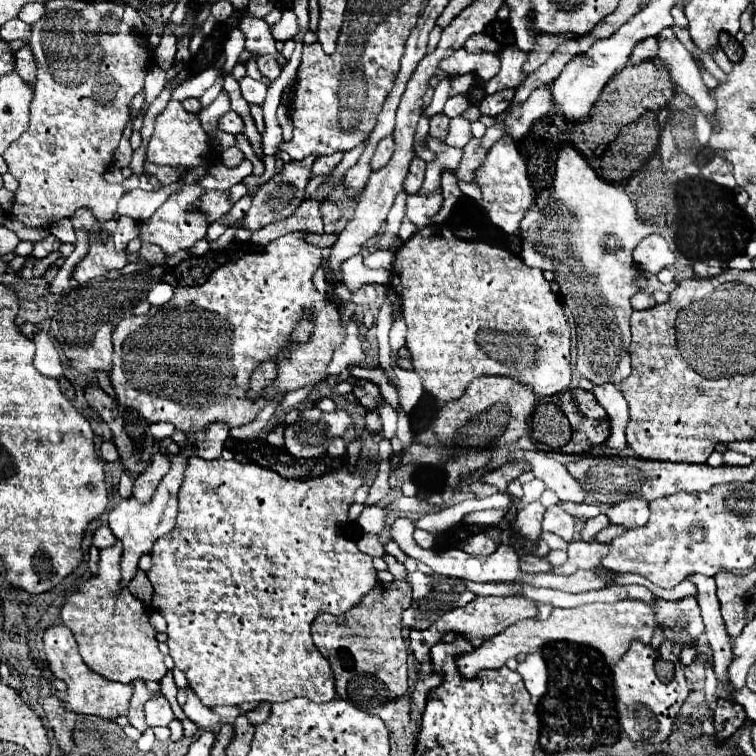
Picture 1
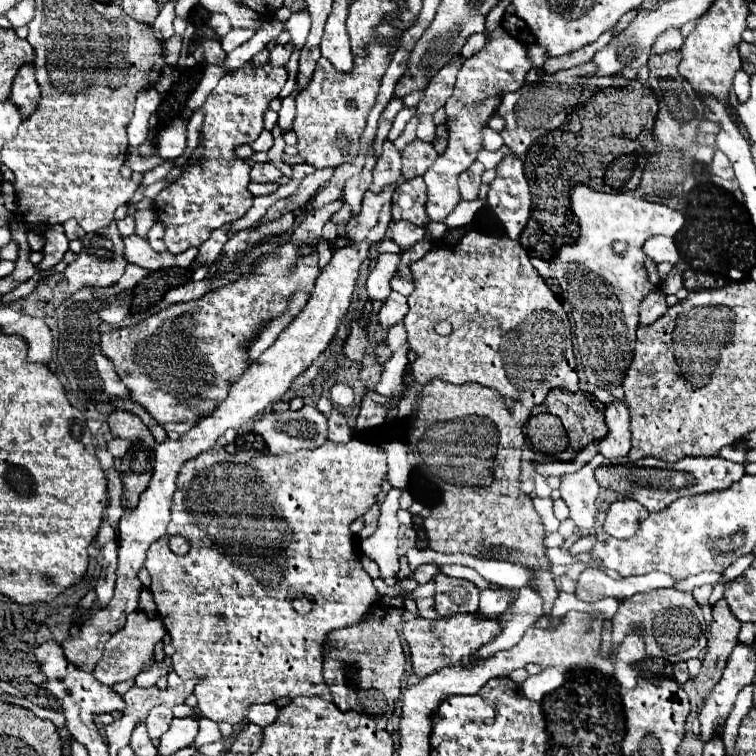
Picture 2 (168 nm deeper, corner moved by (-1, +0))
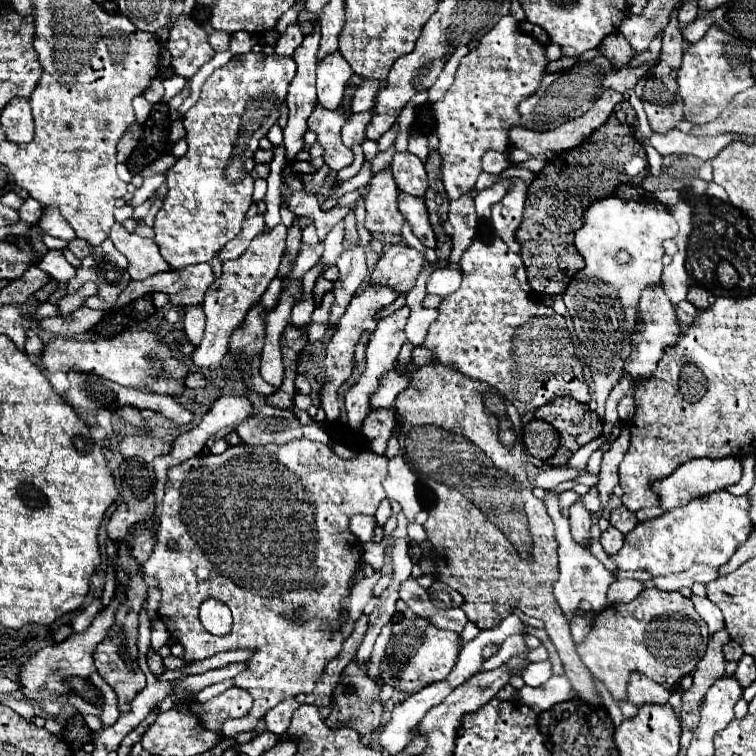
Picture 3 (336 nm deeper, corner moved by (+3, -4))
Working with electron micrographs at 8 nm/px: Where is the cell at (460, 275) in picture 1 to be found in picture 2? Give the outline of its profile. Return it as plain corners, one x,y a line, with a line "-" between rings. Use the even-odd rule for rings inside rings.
468,232
456,246
434,242
432,250
410,264
410,272
414,292
408,296
410,310
404,318
404,328
408,332
408,346
416,352
412,376
420,386
430,384
434,378
450,384
478,382
530,408
542,404
552,388
580,390
568,314
546,280
534,270
528,252
518,240
-
440,320
452,324
450,336
436,334
434,326

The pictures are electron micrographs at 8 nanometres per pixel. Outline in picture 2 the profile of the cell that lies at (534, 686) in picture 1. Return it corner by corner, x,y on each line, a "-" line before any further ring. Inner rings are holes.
544,668
538,674
532,674
524,680
522,692
530,700
542,700
544,694
560,688
564,684
564,674
558,668

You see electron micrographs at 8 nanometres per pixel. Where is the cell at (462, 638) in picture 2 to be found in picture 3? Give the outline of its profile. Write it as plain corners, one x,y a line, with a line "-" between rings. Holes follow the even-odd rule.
418,616
402,618
392,626
392,638
386,646
386,658
382,660
382,684
388,684
406,694
416,694
424,686
438,682
450,674
454,662
458,660
458,646
460,636
456,632
438,630
428,620
422,620

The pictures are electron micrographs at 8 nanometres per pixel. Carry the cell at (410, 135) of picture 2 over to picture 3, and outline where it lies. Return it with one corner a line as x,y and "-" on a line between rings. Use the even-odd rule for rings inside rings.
386,150
386,152
380,152
372,162
370,162
370,176
374,176
374,174
378,174
378,172
382,172
384,170
384,166
392,160
392,156
394,156
394,150

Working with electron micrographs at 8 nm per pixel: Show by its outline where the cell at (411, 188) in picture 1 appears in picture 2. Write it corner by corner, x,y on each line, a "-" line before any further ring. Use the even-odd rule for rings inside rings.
422,176
406,180
394,192
394,200
392,200
394,220
406,220
416,226
426,226
430,220
426,216
424,202
426,202
426,184

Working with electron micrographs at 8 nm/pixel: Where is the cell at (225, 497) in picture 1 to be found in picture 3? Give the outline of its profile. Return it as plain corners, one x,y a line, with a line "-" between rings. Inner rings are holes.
306,438
282,446
238,444
216,456
194,456
168,470
158,544
154,546
150,560
144,564
144,574
158,578
160,590
170,592
170,596
160,602
160,612
186,612
186,606
194,606
198,612
200,602
214,596
232,610
234,626
228,636
214,636
202,628
198,618
170,618
164,614
162,620
170,634
186,648
186,660
204,660
234,648
256,650
248,660
248,668
234,678
236,686
254,696
254,706
244,718
226,720
222,724
222,732
228,738
254,730
258,720
284,698
310,694
326,664
338,656
344,640
342,632
332,632
332,626
338,624
338,616
342,614
340,604
350,596
350,580
358,572
362,560
362,544
350,534
348,522
354,514
376,512
378,504
386,498
382,488
386,472
386,456
368,450
354,460
342,460
328,446
-
168,540
174,540
176,548
168,548
-
294,608
306,608
308,622
292,624
282,618
282,614
292,612
-
324,618
330,622
326,630
320,628

